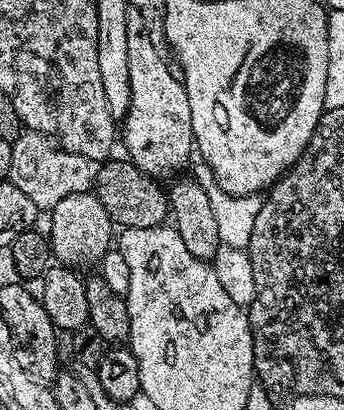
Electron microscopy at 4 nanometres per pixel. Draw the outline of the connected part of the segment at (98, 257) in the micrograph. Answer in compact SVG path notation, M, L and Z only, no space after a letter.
M90 190L76 192L74 196L64 196L60 204L56 204L48 211L50 218L50 230L48 229L48 241L53 257L61 265L71 268L83 268L101 263L107 250L111 249L116 238L116 225L109 218L108 211L96 194Z

